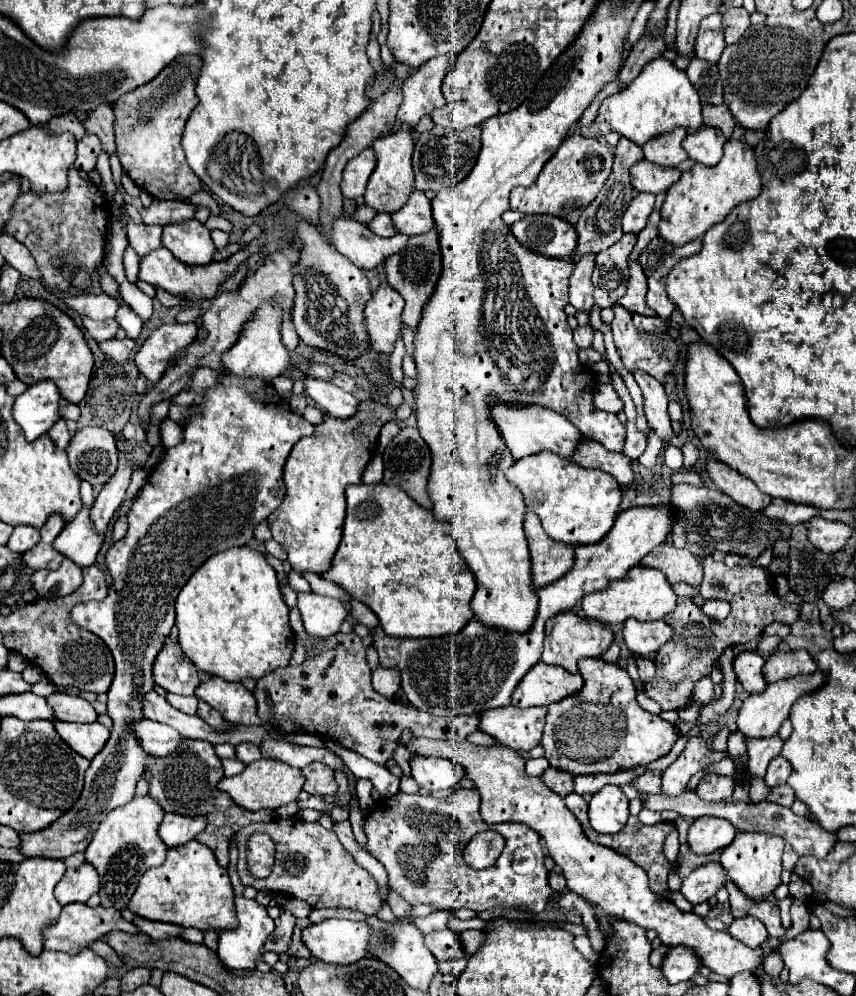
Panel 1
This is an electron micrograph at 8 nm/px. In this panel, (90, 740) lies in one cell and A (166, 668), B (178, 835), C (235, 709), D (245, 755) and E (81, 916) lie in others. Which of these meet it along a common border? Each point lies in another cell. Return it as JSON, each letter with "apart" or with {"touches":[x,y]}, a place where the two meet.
{"A":"apart","B":"apart","C":"apart","D":"apart","E":"apart"}

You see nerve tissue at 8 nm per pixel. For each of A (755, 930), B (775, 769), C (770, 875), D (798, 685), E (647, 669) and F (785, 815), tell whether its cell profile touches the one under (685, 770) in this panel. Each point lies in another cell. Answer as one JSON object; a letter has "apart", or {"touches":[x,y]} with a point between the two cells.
{"A":"apart","B":"apart","C":"apart","D":"apart","E":"apart","F":{"touches":[673,795]}}

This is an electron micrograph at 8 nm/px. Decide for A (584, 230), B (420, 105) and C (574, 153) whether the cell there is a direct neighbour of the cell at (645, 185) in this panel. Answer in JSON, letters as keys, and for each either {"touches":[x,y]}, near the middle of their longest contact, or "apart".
{"A":{"touches":[629,170]},"B":"apart","C":"apart"}

